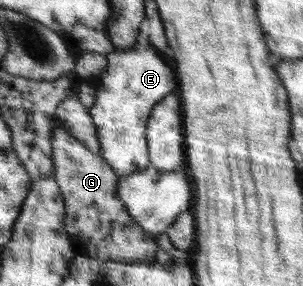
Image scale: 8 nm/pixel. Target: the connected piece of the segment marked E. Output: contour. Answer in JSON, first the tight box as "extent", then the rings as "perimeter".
{"extent":[89,41,178,177],"perimeter":[[[139,41],[132,49],[116,50],[107,55],[107,66],[99,76],[102,85],[96,90],[94,105],[90,107],[89,114],[95,125],[100,148],[101,158],[116,172],[116,175],[124,177],[135,171],[142,171],[151,165],[147,151],[146,122],[152,108],[165,96],[178,92],[178,76],[174,68],[168,65],[166,56],[160,54],[150,44]]]}

